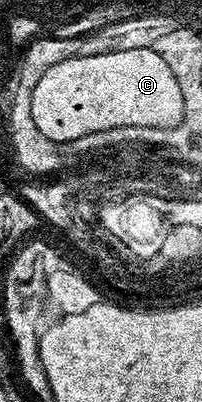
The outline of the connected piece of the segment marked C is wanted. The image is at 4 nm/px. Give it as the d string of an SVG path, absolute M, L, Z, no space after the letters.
M153 48L143 50L119 50L94 56L72 56L59 66L51 66L35 94L31 94L31 118L43 134L55 144L71 139L83 138L84 135L99 131L114 130L116 127L151 127L173 130L183 118L183 94L179 94L179 82L163 58Z

